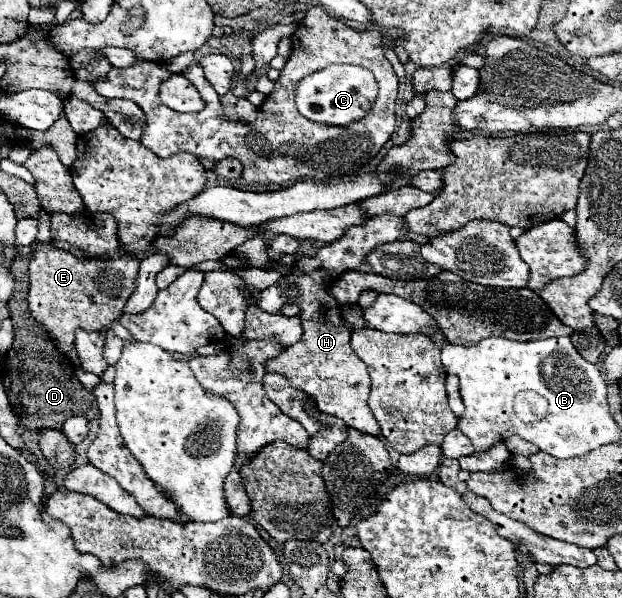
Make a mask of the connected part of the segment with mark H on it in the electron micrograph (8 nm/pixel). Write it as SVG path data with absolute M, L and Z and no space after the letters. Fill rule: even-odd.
M396 214L376 216L376 220L368 220L368 224L362 224L360 228L348 228L348 232L340 240L326 244L322 250L318 250L316 256L300 258L298 264L294 266L294 272L280 278L282 288L286 288L288 284L296 284L300 290L300 296L296 298L296 306L300 306L302 310L298 316L304 326L304 336L296 344L280 352L278 358L272 358L272 362L266 364L266 370L280 372L282 376L288 378L292 386L310 394L316 400L316 408L320 412L336 416L344 420L346 426L366 434L380 432L366 404L368 392L370 392L368 368L352 352L350 332L340 324L336 300L332 300L332 296L328 296L326 290L342 272L362 268L366 254L376 244L402 240L406 234L408 234L408 226L404 222L404 216L396 216Z

